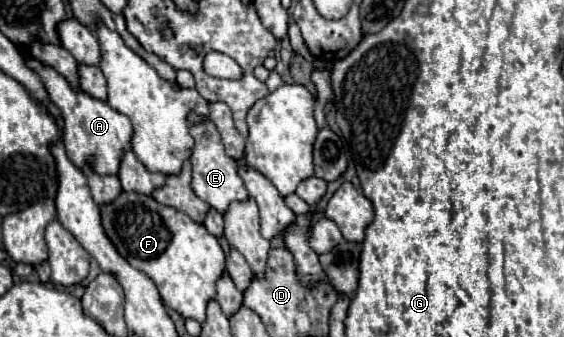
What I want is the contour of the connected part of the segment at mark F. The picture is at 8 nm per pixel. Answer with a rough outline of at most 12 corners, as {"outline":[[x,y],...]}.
{"outline":[[152,196],[100,206],[118,254],[164,306],[204,320],[216,236]]}

